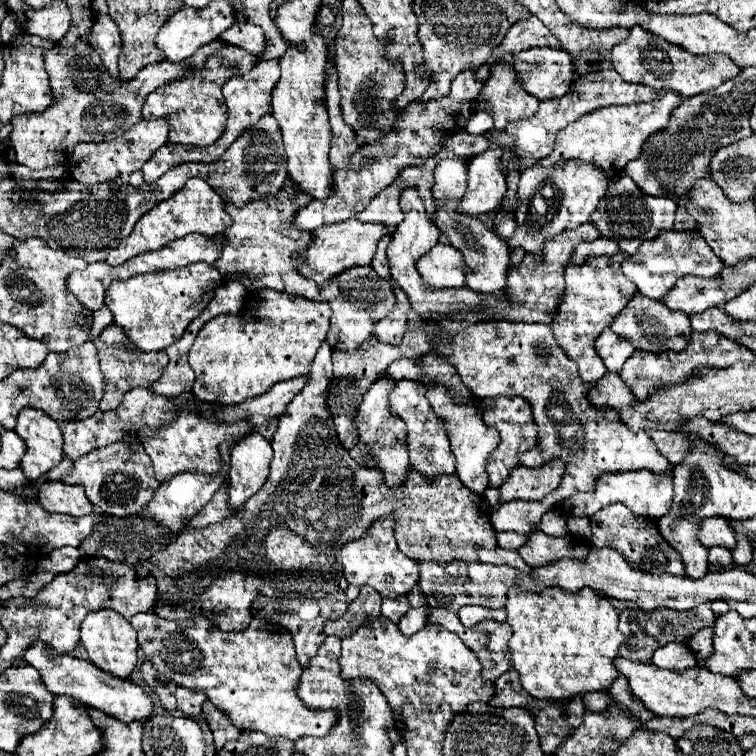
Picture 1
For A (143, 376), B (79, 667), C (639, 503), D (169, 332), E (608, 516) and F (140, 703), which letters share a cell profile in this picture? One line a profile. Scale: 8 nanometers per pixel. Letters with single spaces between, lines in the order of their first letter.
A
B F
C
D
E

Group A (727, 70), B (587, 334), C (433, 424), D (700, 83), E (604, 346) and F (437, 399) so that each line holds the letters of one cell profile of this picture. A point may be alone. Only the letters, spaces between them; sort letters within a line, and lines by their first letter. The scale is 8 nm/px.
A D
B
C
E
F

